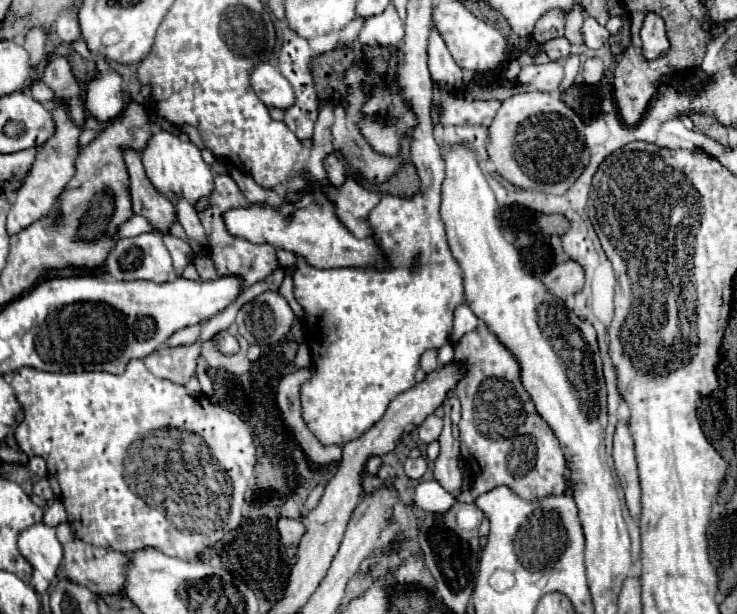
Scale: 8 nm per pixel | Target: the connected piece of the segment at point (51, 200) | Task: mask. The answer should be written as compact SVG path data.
M53 106L53 118L55 118L55 136L49 138L43 146L41 146L41 152L37 154L35 158L35 164L31 168L31 172L25 176L23 180L23 186L17 190L17 196L15 196L15 202L9 210L9 216L7 216L7 232L13 236L21 230L25 230L27 226L31 226L35 220L47 216L55 202L57 202L57 196L63 192L65 184L71 180L73 176L73 164L75 164L75 158L79 154L79 146L77 146L77 138L81 134L81 130L77 128L77 124L73 124L73 120L69 120L67 116L67 108L65 106Z

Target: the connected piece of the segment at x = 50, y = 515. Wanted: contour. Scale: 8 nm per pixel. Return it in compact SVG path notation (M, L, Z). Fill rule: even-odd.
M53 502L53 504L45 510L45 514L43 514L43 522L55 522L55 526L57 526L61 520L67 520L65 508L63 508L61 502Z

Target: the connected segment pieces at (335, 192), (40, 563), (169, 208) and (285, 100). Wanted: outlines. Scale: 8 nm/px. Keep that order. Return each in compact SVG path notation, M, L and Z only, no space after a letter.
M347 176L341 186L325 186L321 188L323 194L335 204L335 214L341 220L341 224L357 238L371 236L371 228L367 222L369 212L377 206L379 194L369 192L353 176Z
M43 522L29 526L19 536L19 550L35 568L31 586L37 592L45 592L55 578L59 562L63 558L63 548L55 536L55 528L45 526Z
M127 148L123 150L123 160L131 178L131 200L133 212L143 214L159 232L169 232L169 226L177 220L173 204L163 198L149 182L145 168L141 164L141 152Z
M259 64L251 76L253 90L267 108L287 110L295 104L295 92L273 64Z

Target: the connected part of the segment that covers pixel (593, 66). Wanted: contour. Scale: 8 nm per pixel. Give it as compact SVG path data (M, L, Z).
M587 58L583 64L583 78L587 84L599 84L599 80L603 78L603 60L601 58Z

